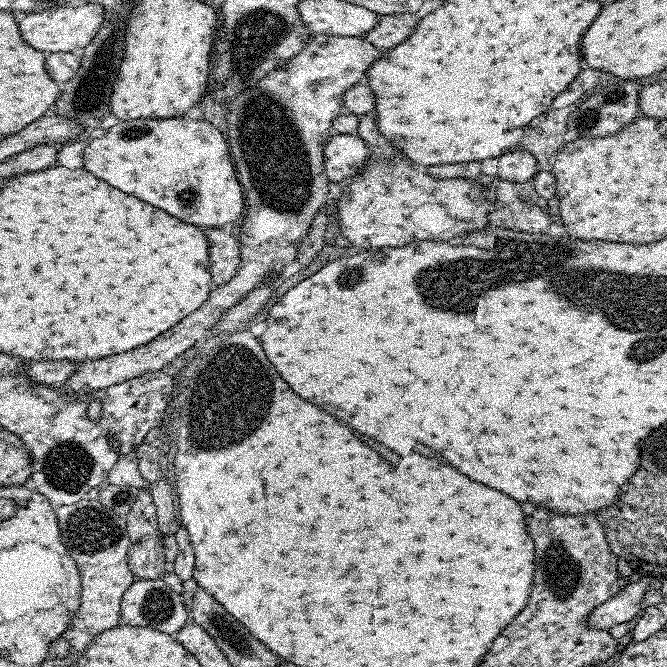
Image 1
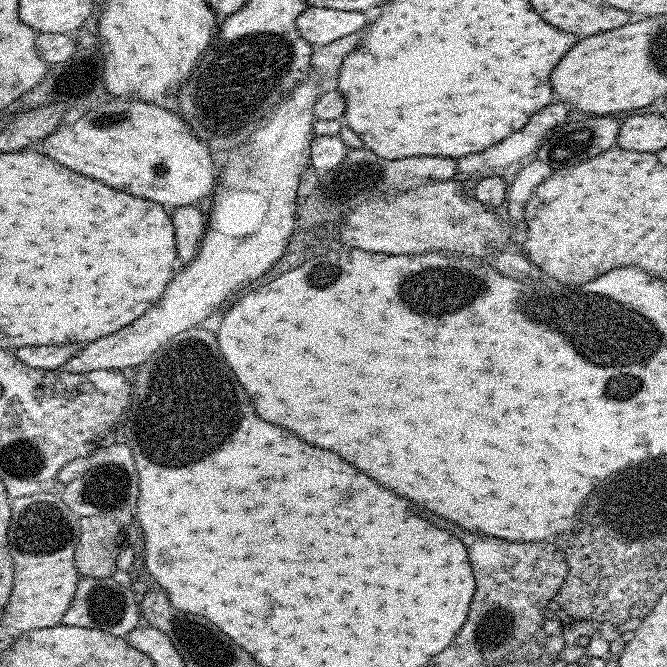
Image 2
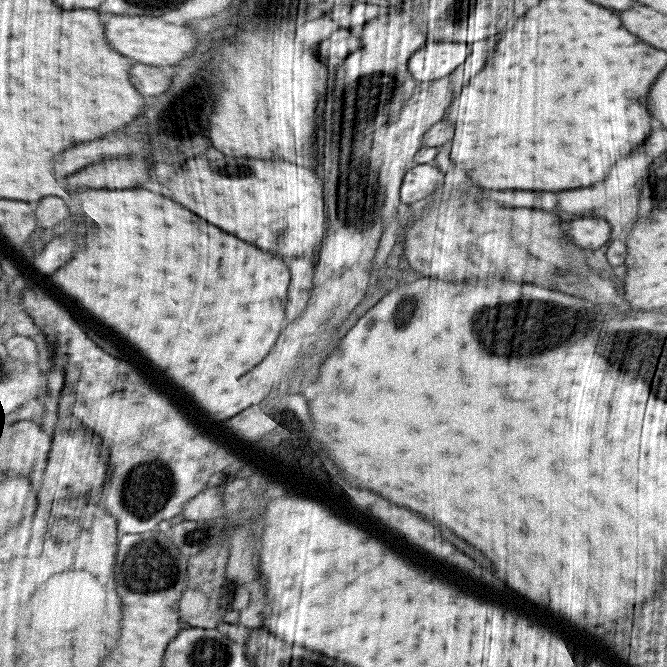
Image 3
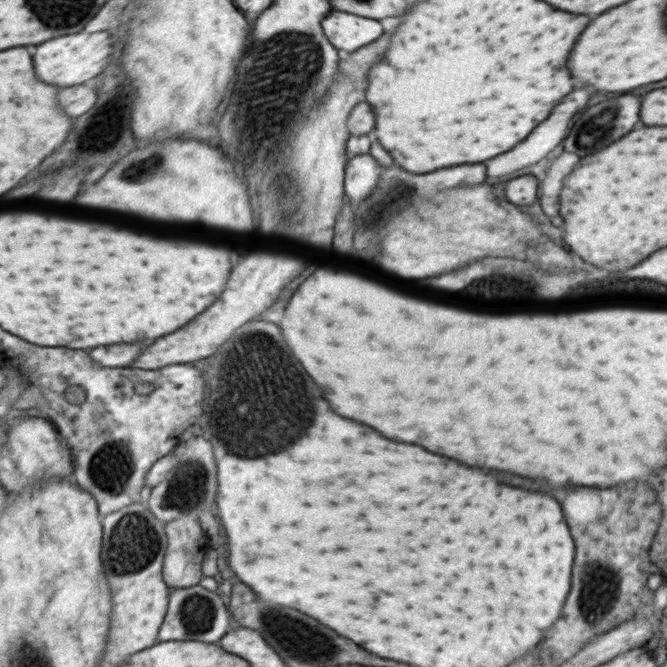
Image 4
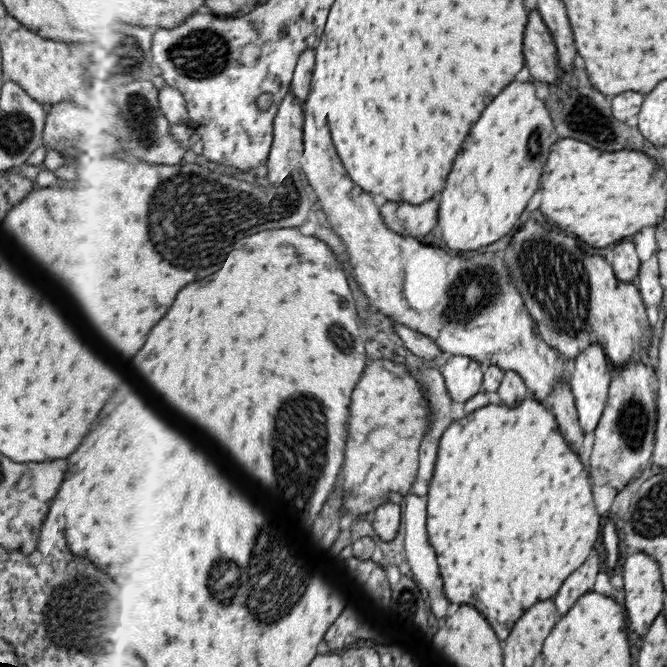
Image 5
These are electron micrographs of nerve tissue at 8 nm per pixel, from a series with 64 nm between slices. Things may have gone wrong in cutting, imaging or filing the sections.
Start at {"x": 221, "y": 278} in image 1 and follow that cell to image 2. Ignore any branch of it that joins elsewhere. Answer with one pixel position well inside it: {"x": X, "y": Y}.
{"x": 189, "y": 223}

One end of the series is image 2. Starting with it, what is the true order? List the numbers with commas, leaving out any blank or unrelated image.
2, 4, 5, 3, 1

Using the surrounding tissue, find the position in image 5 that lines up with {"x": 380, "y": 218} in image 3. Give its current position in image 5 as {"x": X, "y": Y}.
{"x": 438, "y": 333}

